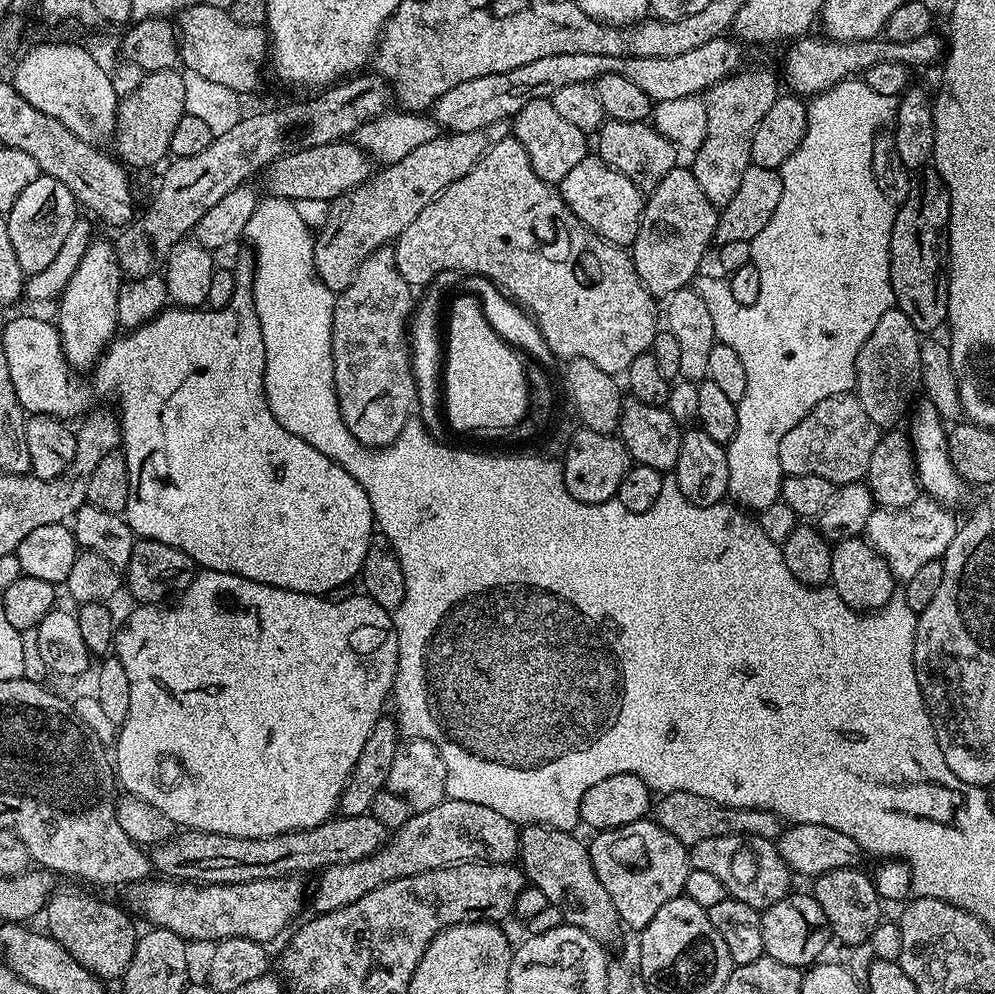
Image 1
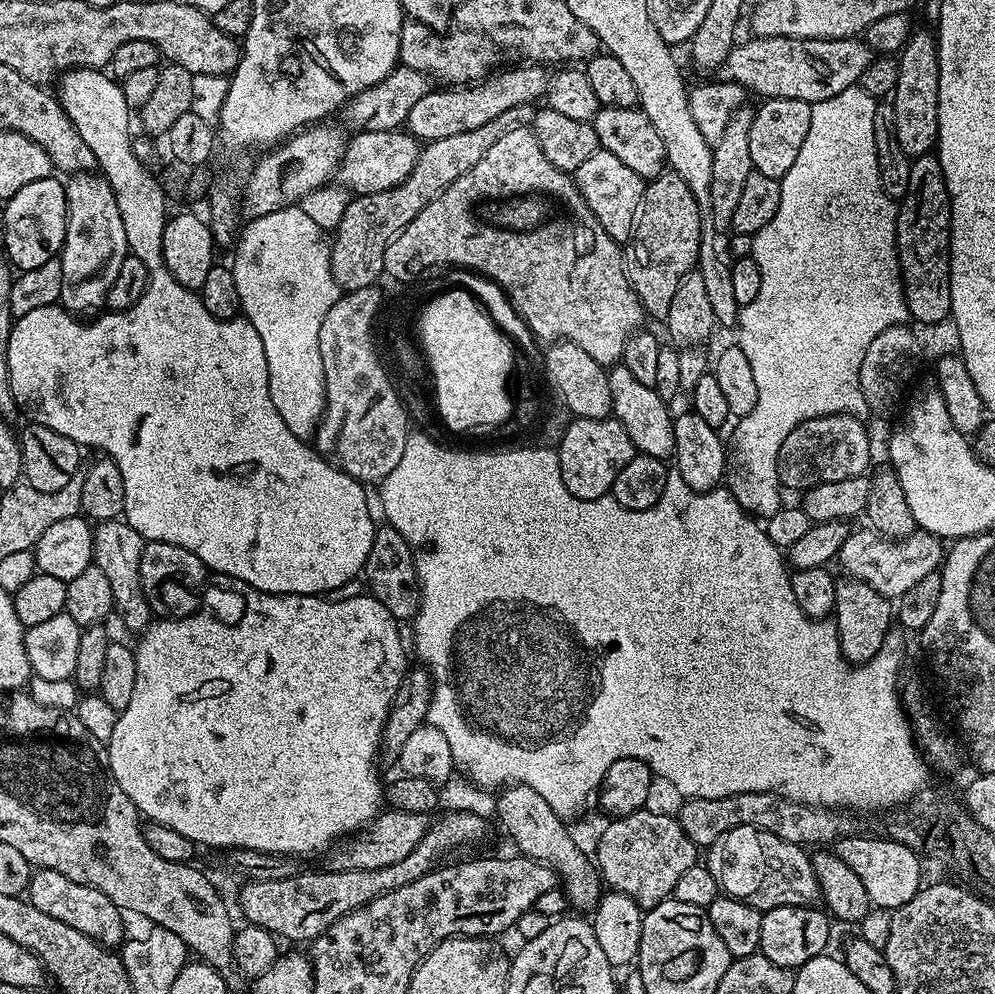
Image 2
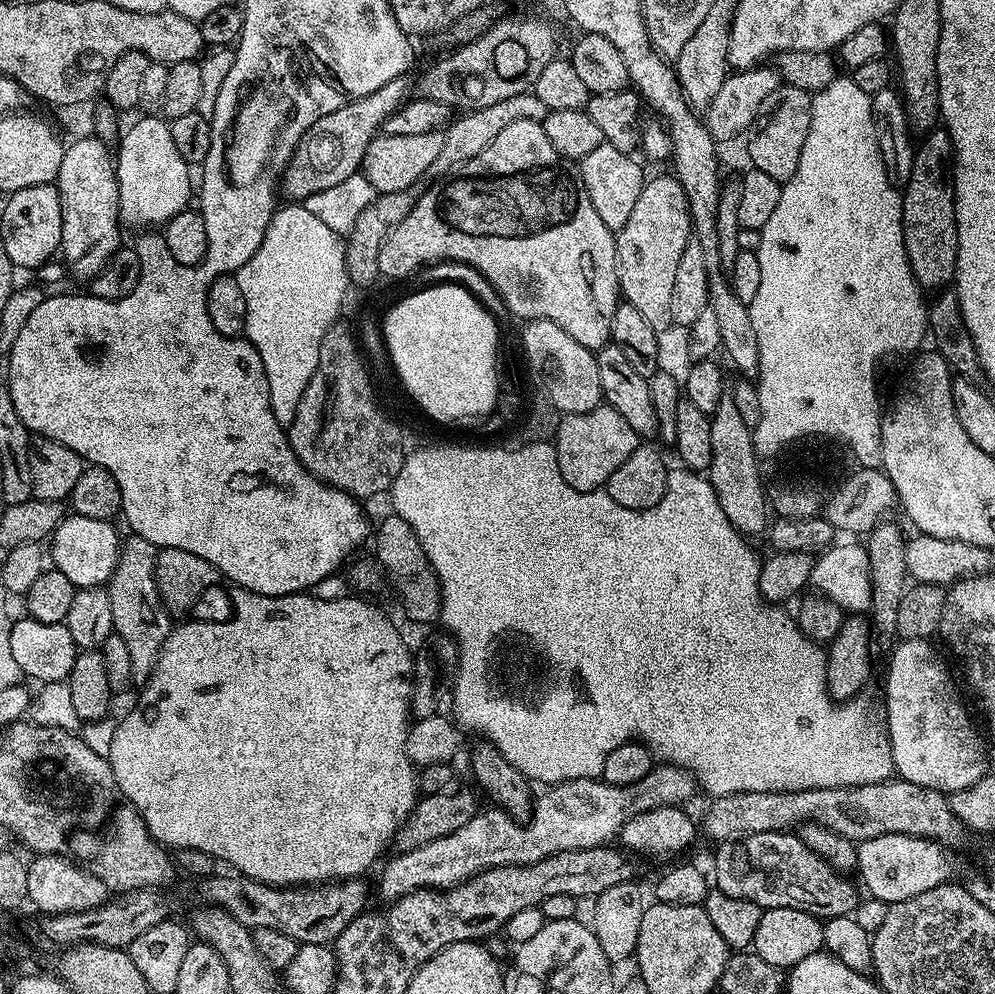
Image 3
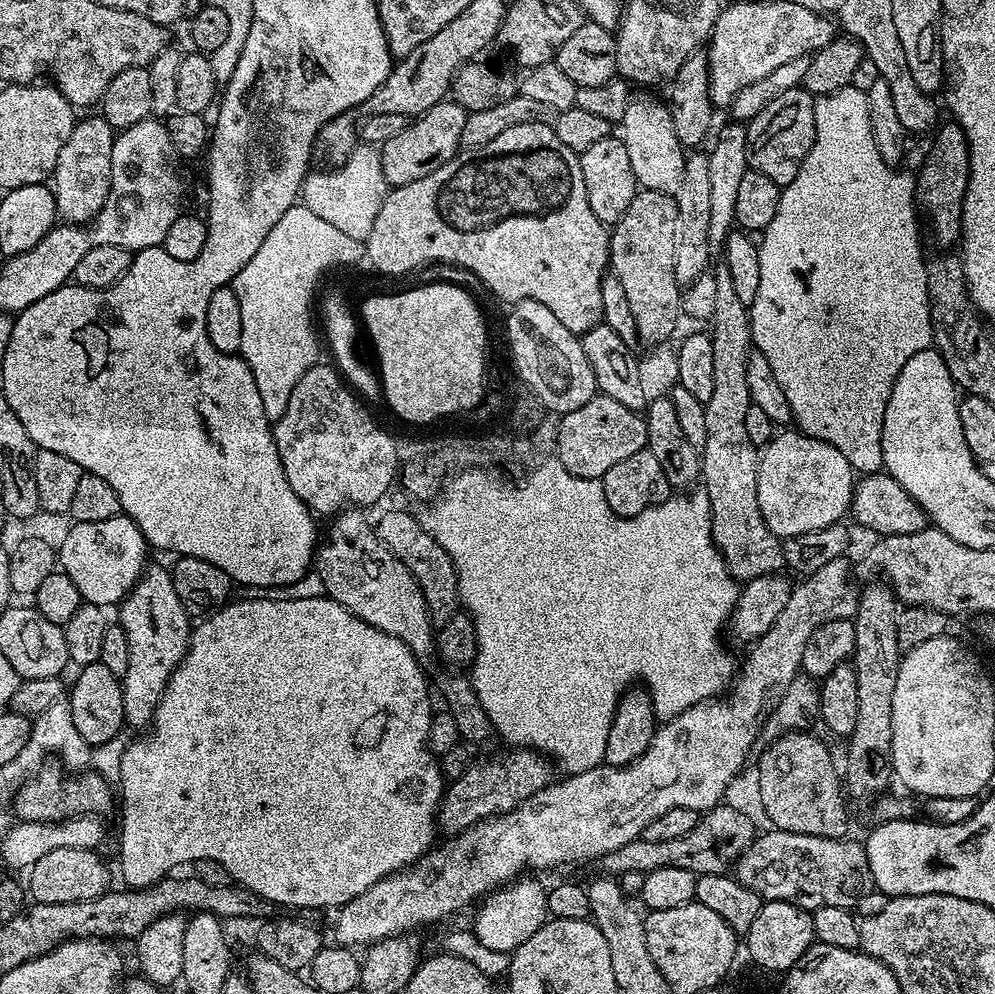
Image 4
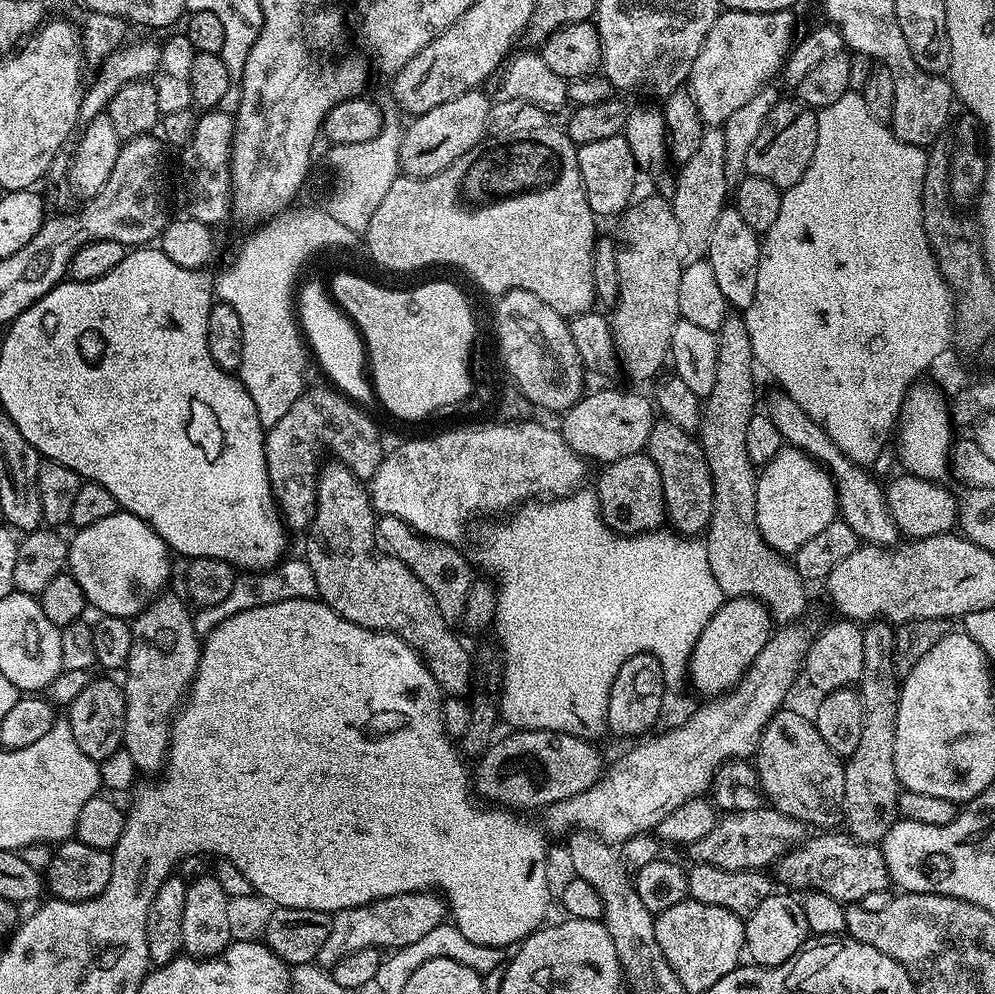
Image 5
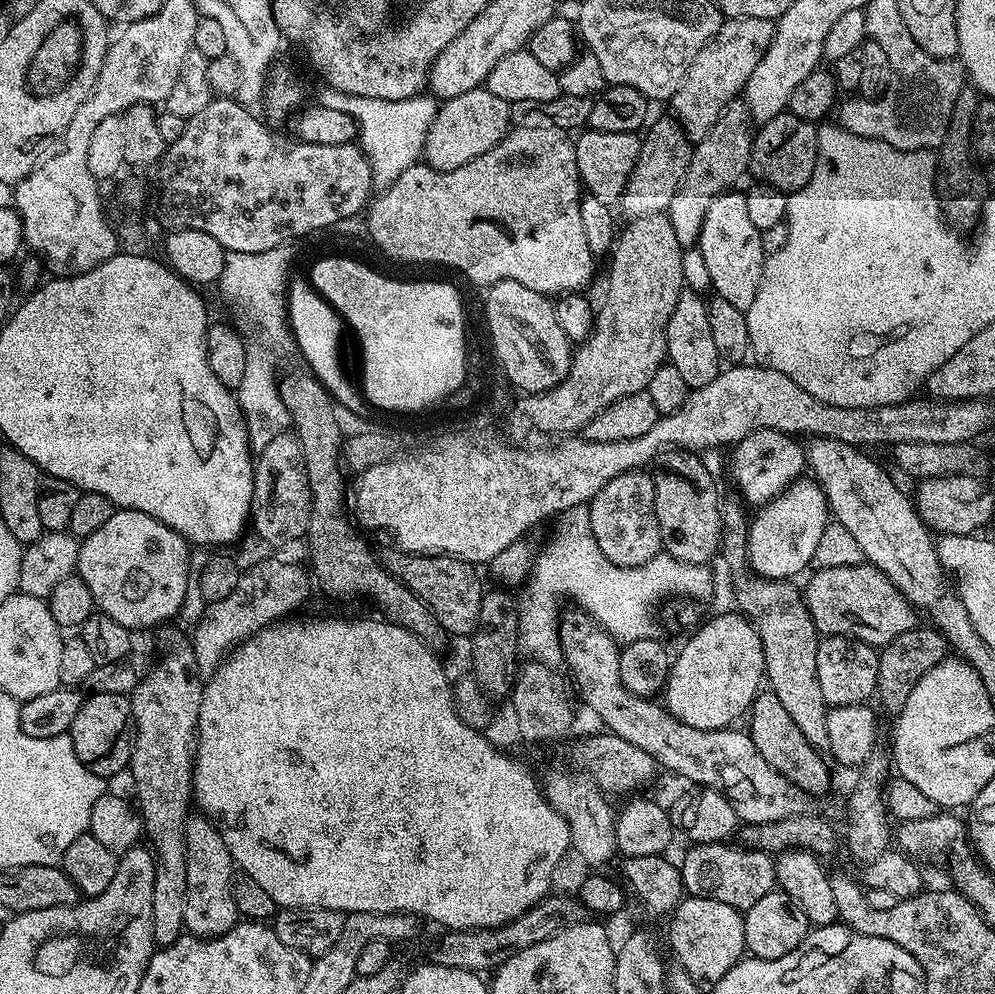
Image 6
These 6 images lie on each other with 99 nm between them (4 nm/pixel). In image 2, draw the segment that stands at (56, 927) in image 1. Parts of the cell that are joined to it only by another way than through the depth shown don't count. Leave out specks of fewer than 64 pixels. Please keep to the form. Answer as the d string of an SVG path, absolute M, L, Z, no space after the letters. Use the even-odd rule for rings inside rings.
M45 868L33 871L32 880L28 883L26 898L42 914L50 914L50 918L58 918L58 922L66 922L66 926L74 926L74 930L82 930L90 939L97 940L105 948L119 949L126 939L124 933L125 913L102 890L94 890L94 886L82 886L78 882L70 882L58 870Z

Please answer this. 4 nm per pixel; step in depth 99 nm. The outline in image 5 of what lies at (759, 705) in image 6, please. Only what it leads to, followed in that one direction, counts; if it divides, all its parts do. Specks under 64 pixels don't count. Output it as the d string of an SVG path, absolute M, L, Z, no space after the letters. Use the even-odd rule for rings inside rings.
M781 707L780 711L775 712L762 730L762 738L754 753L758 784L771 807L800 820L805 826L817 824L820 827L817 829L824 830L842 816L844 764L841 757L826 746L815 723L788 707Z

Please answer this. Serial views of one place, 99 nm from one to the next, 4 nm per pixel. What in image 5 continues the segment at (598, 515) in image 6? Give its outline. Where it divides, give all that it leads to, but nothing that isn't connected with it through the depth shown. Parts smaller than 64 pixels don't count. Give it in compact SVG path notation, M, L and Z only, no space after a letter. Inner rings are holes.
M644 452L618 458L599 471L594 491L600 503L600 517L613 532L621 536L640 536L644 532L657 531L665 523L662 478L658 466L654 466Z

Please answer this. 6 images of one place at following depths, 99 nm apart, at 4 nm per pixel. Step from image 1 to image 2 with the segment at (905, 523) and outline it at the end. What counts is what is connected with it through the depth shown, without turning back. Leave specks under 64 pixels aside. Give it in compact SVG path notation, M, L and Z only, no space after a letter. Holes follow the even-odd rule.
M863 526L849 531L846 542L842 542L842 550L838 557L838 564L845 568L847 575L853 580L866 582L878 594L889 598L899 598L915 586L926 574L937 571L941 567L946 555L946 548L941 537L917 530L903 540L889 540L879 532L872 531L871 527Z

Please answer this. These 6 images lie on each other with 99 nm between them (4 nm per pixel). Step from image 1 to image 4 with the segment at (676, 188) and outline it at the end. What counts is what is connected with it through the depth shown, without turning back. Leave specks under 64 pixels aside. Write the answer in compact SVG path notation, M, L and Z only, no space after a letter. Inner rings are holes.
M640 190L610 232L611 275L622 282L640 339L649 346L671 341L676 323L682 320L682 286L674 278L674 226L678 226L675 195Z

